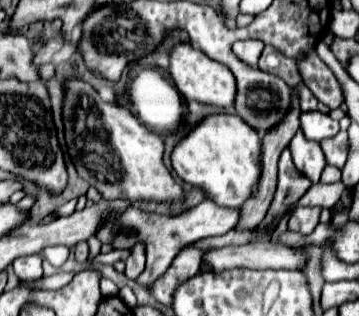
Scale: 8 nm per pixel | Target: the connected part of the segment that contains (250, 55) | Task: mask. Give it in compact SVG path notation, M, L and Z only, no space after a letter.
M249 38L249 40L239 40L239 42L233 46L233 50L235 50L235 54L237 54L243 62L247 62L247 64L251 64L251 66L257 66L257 60L259 60L261 50L263 50L263 42L261 42L261 40L253 40L253 38Z

